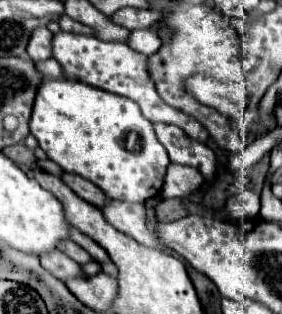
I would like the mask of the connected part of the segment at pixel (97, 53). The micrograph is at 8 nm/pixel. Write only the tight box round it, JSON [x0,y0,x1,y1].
[51,31,207,141]

